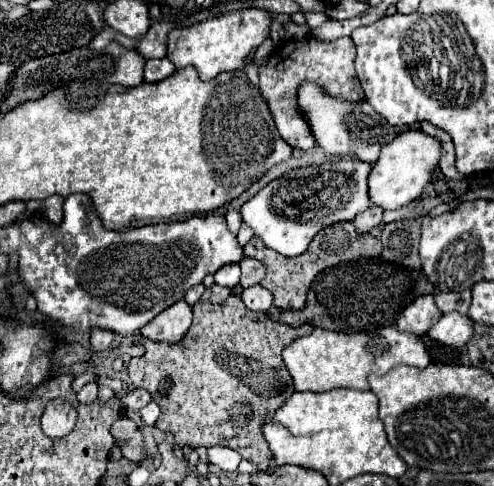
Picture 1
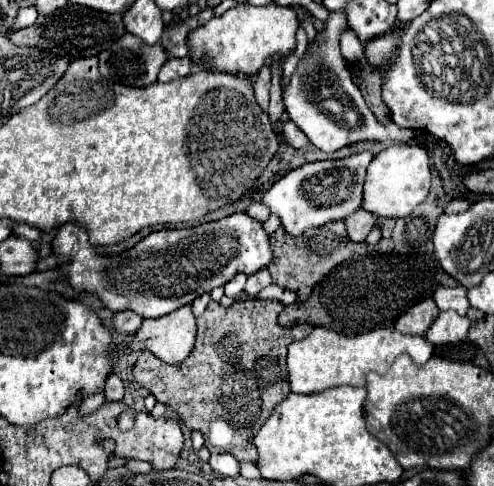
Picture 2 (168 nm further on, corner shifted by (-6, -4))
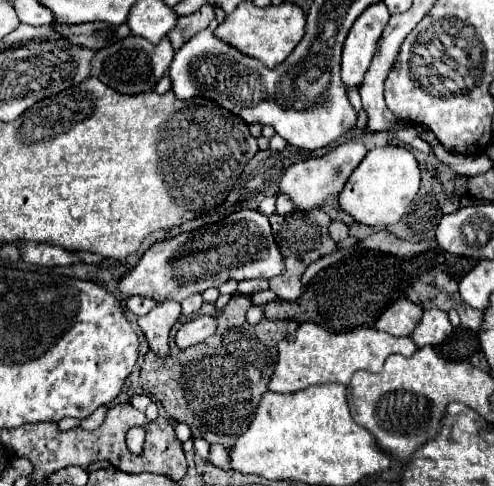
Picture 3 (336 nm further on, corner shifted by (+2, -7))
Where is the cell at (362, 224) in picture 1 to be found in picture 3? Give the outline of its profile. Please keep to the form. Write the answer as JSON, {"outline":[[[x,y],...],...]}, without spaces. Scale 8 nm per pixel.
{"outline":[[[332,221],[330,227],[328,227],[328,231],[330,231],[330,237],[338,243],[338,241],[342,241],[342,239],[348,237],[348,231],[350,231],[350,229],[348,229],[342,221]]]}

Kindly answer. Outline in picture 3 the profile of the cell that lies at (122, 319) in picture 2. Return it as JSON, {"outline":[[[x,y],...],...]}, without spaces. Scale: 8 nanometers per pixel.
{"outline":[[[134,295],[134,297],[130,297],[128,301],[126,301],[126,309],[130,311],[130,313],[134,313],[134,315],[146,315],[148,311],[152,311],[156,307],[156,303],[154,303],[154,299],[148,299],[148,297],[140,297],[140,295]]]}

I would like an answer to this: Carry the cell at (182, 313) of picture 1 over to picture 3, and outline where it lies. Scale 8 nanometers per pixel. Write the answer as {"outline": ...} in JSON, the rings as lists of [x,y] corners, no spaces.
{"outline":[[[180,303],[156,305],[148,315],[138,319],[138,325],[148,337],[150,349],[156,355],[168,355],[168,333],[180,317]]]}

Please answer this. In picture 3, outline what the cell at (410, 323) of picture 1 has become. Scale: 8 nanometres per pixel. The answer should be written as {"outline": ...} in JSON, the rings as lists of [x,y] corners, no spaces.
{"outline":[[[406,297],[396,299],[374,323],[378,331],[386,331],[392,335],[410,335],[414,327],[422,319],[422,307],[408,301]]]}

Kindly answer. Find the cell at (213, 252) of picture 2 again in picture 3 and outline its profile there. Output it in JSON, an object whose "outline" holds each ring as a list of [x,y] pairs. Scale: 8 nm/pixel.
{"outline":[[[238,211],[216,225],[206,225],[190,233],[182,233],[168,241],[154,243],[138,261],[138,265],[122,277],[118,289],[126,295],[144,295],[156,303],[184,301],[192,293],[208,287],[220,287],[228,279],[272,279],[284,273],[284,257],[274,241],[266,215],[258,211]]]}

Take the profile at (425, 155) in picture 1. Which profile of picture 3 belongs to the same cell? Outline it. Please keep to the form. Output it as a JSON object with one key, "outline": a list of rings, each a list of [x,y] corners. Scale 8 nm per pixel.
{"outline":[[[396,145],[376,147],[368,151],[362,163],[354,169],[354,173],[350,175],[350,179],[346,181],[344,189],[338,195],[338,203],[348,215],[352,215],[356,223],[370,227],[388,227],[400,221],[406,207],[416,197],[418,185],[420,185],[418,161],[408,149]]]}

